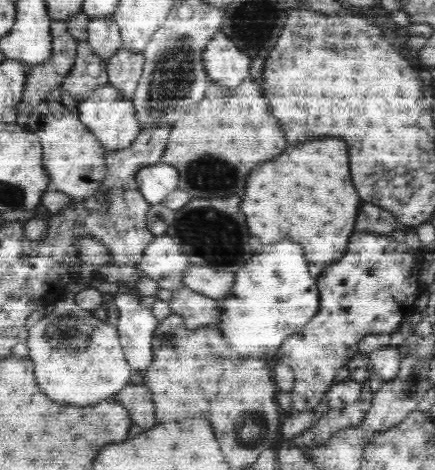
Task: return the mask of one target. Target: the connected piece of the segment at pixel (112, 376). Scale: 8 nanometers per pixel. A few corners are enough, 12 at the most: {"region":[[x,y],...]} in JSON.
{"region":[[69,283],[29,328],[36,382],[56,402],[108,400],[133,371],[117,328]]}

